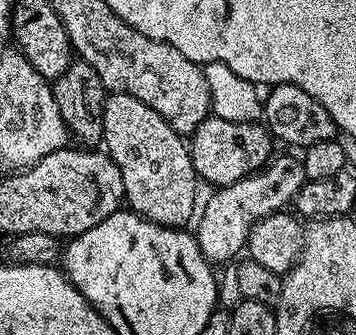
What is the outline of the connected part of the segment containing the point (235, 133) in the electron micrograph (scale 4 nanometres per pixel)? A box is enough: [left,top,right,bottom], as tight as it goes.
[189,114,273,186]

